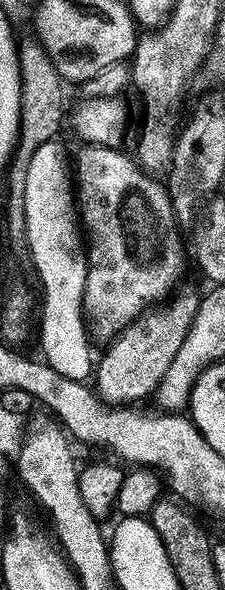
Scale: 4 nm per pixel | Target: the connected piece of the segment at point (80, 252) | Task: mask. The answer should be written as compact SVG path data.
M57 137L40 145L29 162L24 187L25 216L34 263L32 271L42 282L42 324L36 327L36 335L38 331L38 339L42 342L41 358L56 369L60 377L81 383L91 378L96 367L95 356L90 356L91 336L82 306L88 251L84 246L80 212L72 190L72 159L66 156L66 147L61 141Z

